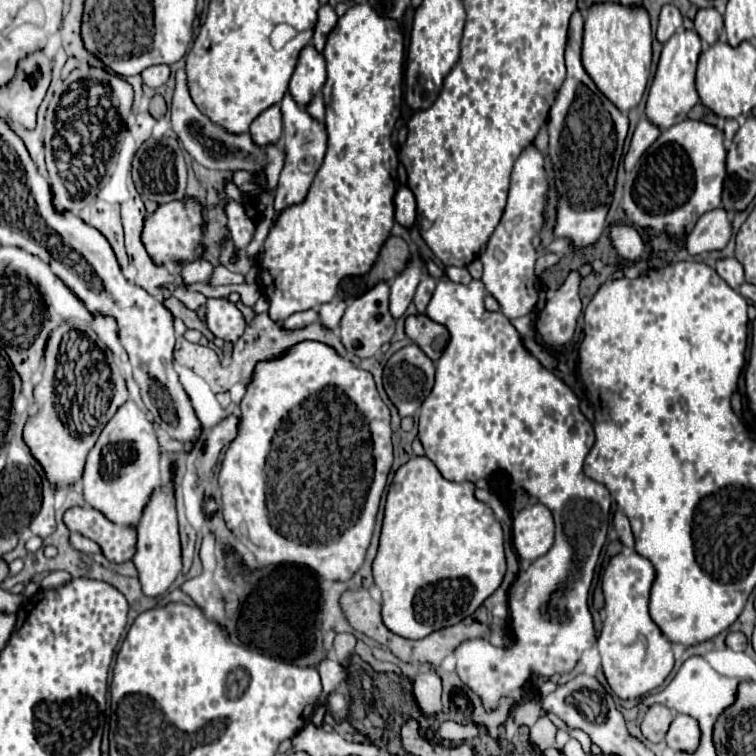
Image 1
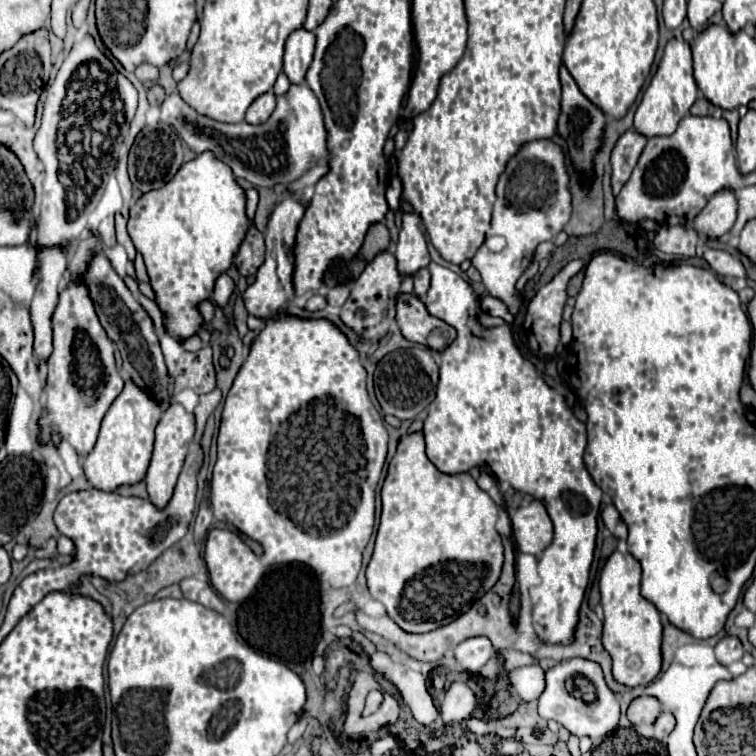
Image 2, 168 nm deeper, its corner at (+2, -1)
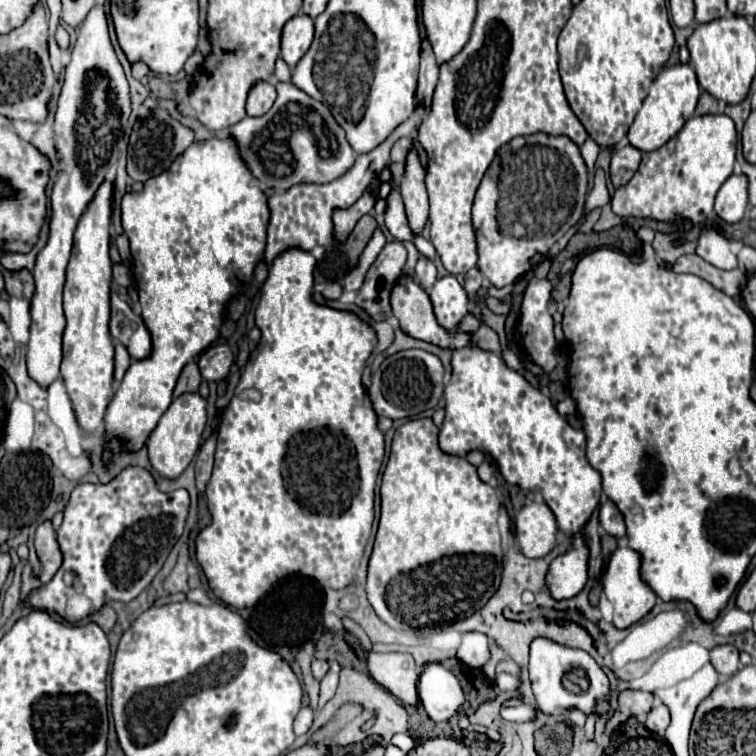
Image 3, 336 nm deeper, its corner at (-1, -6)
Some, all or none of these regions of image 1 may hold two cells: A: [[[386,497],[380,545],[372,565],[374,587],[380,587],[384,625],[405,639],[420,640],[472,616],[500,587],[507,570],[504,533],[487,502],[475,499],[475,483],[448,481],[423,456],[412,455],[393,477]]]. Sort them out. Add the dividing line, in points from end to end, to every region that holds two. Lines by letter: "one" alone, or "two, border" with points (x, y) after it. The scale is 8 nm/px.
A: one

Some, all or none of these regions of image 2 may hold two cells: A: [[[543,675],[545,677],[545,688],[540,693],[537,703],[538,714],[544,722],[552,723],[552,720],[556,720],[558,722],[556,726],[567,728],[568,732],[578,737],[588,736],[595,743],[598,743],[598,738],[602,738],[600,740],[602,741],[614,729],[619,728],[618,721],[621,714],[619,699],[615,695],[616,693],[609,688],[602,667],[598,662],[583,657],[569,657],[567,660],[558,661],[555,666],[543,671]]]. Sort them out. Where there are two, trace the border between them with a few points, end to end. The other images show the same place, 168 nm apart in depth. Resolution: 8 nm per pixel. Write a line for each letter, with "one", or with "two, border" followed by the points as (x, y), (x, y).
A: one

